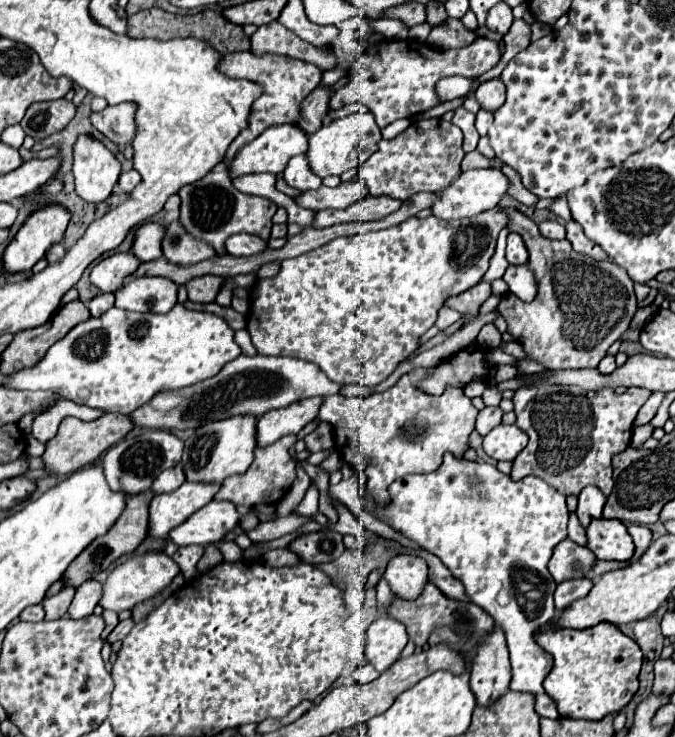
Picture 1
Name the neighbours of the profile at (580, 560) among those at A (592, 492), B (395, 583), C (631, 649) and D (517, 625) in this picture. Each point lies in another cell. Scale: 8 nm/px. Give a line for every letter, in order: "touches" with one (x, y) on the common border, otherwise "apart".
A: apart
B: apart
C: apart
D: touches (549, 560)

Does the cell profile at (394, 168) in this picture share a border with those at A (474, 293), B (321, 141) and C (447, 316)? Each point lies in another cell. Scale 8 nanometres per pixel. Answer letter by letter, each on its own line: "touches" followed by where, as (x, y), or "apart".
A: apart
B: touches (372, 153)
C: apart

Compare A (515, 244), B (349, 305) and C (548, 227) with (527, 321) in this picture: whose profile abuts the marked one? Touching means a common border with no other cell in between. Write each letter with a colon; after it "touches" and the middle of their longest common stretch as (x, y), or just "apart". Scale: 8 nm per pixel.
A: touches (523, 243)
B: touches (507, 215)
C: touches (547, 237)

